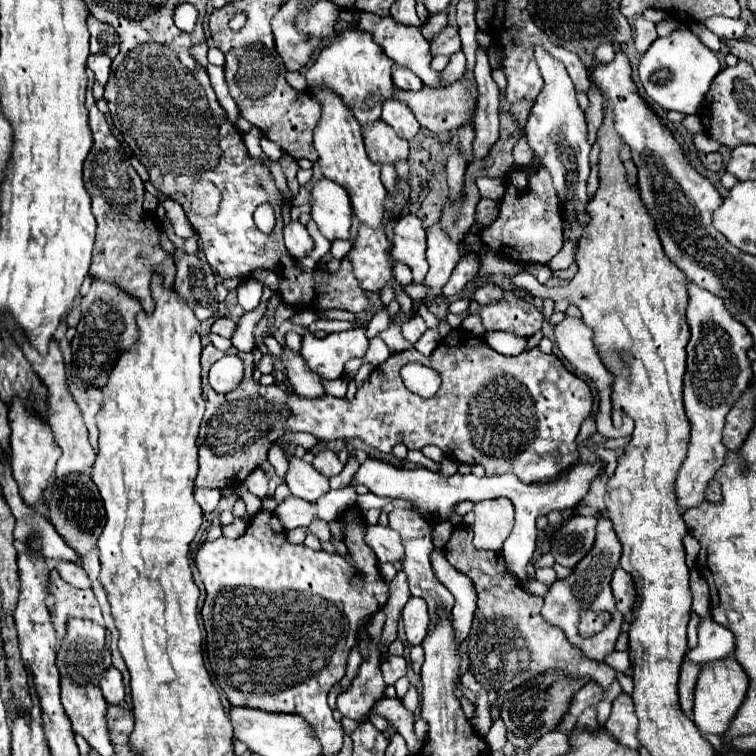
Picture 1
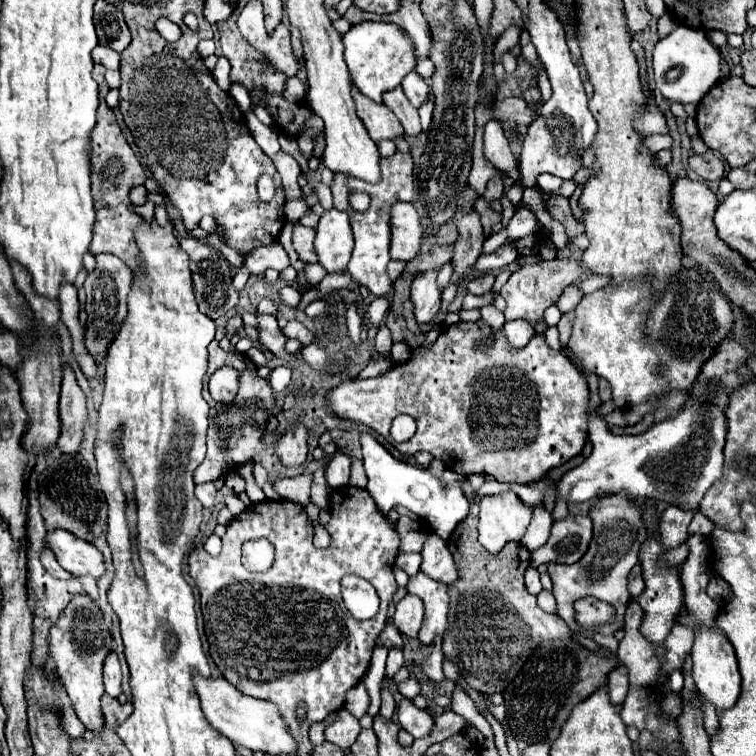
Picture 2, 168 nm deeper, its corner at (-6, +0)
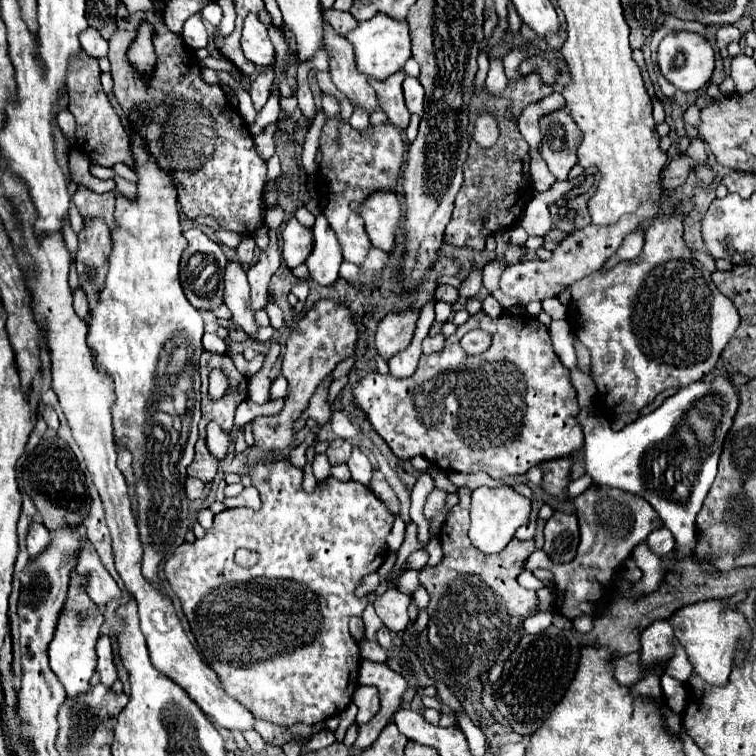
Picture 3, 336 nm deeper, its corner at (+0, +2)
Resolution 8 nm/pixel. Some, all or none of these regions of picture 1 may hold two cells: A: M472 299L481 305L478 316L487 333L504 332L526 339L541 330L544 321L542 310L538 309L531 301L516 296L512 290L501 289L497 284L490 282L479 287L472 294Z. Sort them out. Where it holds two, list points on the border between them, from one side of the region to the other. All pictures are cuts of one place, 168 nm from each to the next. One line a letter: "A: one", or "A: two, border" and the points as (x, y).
A: two, border (505, 289), (498, 301), (481, 306)

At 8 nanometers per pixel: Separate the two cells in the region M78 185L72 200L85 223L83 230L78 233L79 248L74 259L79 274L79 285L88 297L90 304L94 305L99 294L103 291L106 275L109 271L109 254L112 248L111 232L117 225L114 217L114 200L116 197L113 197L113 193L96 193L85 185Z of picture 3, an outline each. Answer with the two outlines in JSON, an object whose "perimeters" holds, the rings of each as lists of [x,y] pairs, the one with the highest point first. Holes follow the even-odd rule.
{"perimeters":[[[[78,185],[72,200],[81,213],[81,217],[85,221],[95,218],[103,219],[110,231],[113,232],[117,225],[114,217],[114,200],[116,197],[113,197],[113,193],[96,193],[85,185]]],[[[95,218],[85,221],[78,237],[79,248],[74,259],[79,274],[79,285],[90,304],[94,305],[103,291],[109,271],[111,231],[103,219]]]]}

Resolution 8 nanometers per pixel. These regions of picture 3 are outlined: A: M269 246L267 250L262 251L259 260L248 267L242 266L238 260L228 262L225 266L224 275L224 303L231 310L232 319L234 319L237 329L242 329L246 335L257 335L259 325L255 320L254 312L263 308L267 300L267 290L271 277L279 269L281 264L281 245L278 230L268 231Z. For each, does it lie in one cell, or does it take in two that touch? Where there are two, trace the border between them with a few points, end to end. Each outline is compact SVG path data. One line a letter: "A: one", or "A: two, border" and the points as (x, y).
A: two, border (247, 267), (245, 276), (249, 286), (249, 306), (253, 312)

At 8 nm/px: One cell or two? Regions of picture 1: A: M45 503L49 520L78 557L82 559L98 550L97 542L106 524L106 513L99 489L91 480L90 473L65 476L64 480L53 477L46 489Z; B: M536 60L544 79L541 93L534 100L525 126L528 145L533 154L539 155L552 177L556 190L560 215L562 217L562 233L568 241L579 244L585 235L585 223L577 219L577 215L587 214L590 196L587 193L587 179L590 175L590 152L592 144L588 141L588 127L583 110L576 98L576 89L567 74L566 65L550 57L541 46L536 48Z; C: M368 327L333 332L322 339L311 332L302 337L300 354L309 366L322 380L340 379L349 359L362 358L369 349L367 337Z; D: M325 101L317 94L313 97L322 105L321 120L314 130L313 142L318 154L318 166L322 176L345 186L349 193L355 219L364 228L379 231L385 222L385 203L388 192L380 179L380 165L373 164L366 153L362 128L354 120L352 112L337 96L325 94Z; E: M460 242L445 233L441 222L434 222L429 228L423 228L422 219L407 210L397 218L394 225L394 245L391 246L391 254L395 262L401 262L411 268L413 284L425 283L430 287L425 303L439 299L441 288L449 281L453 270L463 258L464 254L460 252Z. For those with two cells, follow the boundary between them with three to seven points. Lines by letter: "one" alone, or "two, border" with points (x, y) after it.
A: one
B: one
C: one
D: one
E: two, border (426, 228), (426, 249), (424, 255), (428, 269), (422, 282)

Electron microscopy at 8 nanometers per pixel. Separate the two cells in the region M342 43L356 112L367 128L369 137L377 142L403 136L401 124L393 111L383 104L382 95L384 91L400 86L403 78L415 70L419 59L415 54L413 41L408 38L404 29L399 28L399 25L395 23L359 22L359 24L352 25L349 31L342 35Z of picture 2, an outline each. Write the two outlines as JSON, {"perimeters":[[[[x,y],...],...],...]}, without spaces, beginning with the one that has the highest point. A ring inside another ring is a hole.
{"perimeters":[[[[359,22],[342,35],[342,43],[350,80],[363,95],[377,103],[382,102],[384,91],[401,85],[403,78],[415,70],[419,60],[413,41],[395,23]]],[[[352,81],[351,94],[355,100],[357,115],[367,128],[372,141],[393,140],[404,135],[401,124],[387,105],[384,105],[383,102],[377,103],[363,95]]]]}

